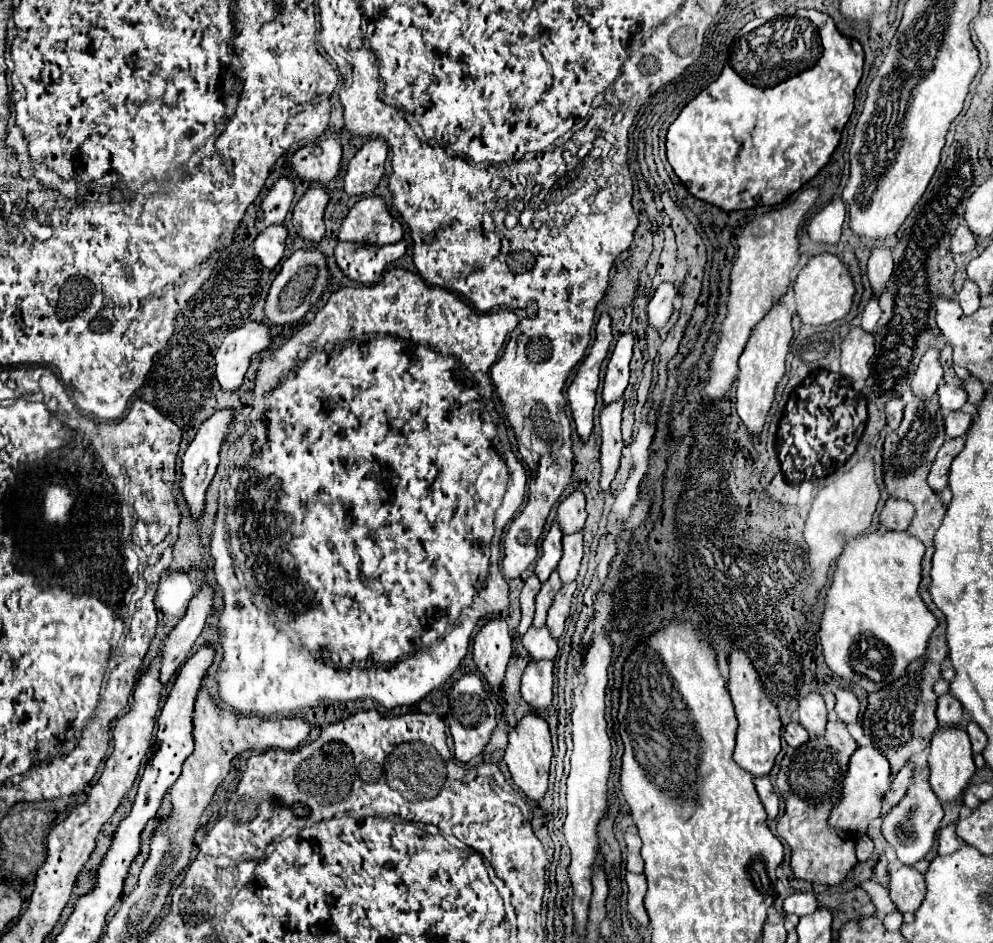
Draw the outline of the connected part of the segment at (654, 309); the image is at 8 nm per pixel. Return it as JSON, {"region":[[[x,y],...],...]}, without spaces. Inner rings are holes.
{"region":[[[667,282],[655,290],[655,296],[647,304],[647,322],[651,328],[661,330],[667,324],[667,320],[671,318],[671,312],[673,312],[675,294],[677,294],[677,288]]]}

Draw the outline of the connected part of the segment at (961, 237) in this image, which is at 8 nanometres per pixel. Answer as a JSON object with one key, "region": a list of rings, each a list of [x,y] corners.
{"region":[[[961,224],[951,238],[951,252],[965,254],[965,252],[973,252],[975,248],[977,248],[977,236],[973,236],[973,232],[969,232],[965,224]]]}

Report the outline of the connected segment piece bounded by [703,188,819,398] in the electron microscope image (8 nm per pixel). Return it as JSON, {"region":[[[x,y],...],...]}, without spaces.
{"region":[[[803,188],[799,194],[785,202],[783,206],[755,216],[743,230],[737,240],[737,260],[731,268],[729,278],[729,298],[727,298],[727,314],[721,322],[719,340],[715,352],[709,360],[709,382],[703,392],[711,398],[725,398],[733,380],[737,378],[737,358],[741,356],[751,330],[755,324],[769,312],[769,308],[789,290],[791,286],[791,270],[799,262],[799,240],[797,230],[803,222],[809,208],[815,204],[819,196],[817,188]]]}

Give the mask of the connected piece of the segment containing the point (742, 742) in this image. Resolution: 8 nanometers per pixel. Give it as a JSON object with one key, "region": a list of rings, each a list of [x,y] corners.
{"region":[[[733,648],[729,654],[729,696],[735,706],[735,716],[739,722],[737,728],[737,748],[735,762],[751,772],[753,776],[767,776],[775,764],[775,756],[781,750],[781,720],[775,702],[767,696],[765,686],[749,658],[749,654],[741,648]]]}

